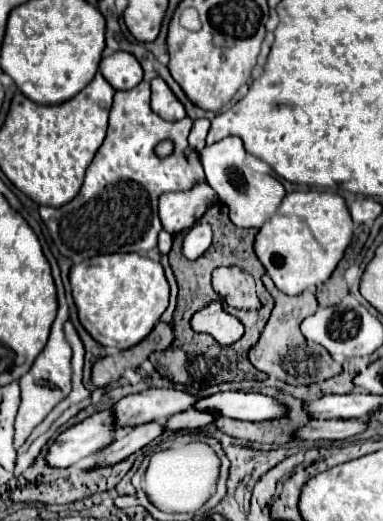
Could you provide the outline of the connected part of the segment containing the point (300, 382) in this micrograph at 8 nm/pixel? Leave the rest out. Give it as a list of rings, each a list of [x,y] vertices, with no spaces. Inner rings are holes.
[[[264,274],[264,286],[274,298],[274,310],[260,334],[260,340],[254,344],[254,348],[248,350],[248,358],[254,364],[254,368],[266,372],[268,376],[276,376],[278,380],[292,384],[292,386],[308,386],[308,384],[322,382],[326,378],[340,374],[342,366],[334,362],[332,356],[320,344],[308,342],[300,332],[302,320],[316,312],[318,302],[316,302],[314,292],[304,290],[298,296],[286,296],[272,284],[272,280],[266,274]]]

